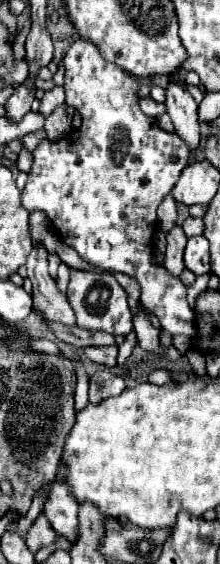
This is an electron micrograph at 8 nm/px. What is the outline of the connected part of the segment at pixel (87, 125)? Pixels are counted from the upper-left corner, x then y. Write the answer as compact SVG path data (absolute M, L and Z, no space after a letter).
M77 39L63 61L67 103L81 113L83 123L77 131L59 141L43 139L37 145L29 179L21 193L23 207L27 211L43 211L57 229L61 241L73 247L89 265L101 271L121 271L135 279L141 287L141 305L159 317L161 327L171 335L191 337L191 331L195 331L195 315L187 301L187 287L163 265L155 263L151 245L157 227L157 207L187 165L189 147L177 133L163 131L157 119L147 117L139 109L137 81L115 63L107 63L93 43Z

